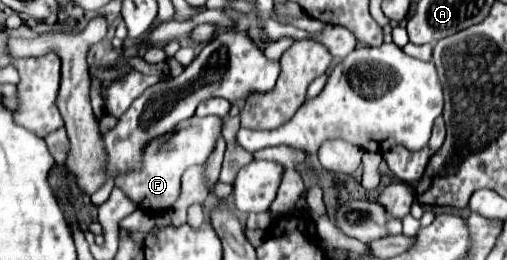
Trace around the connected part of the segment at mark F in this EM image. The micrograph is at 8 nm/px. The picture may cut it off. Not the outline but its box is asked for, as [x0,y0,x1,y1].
[116,117,224,215]

